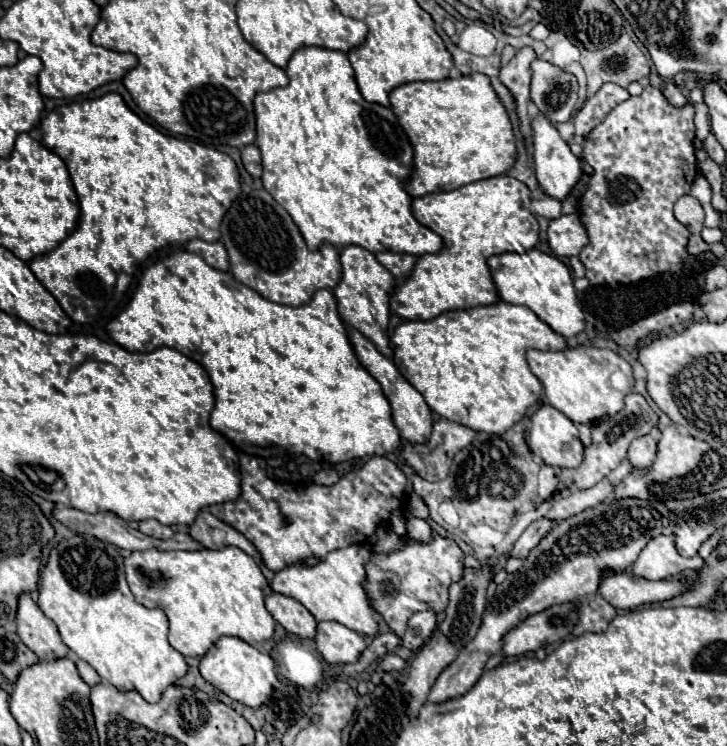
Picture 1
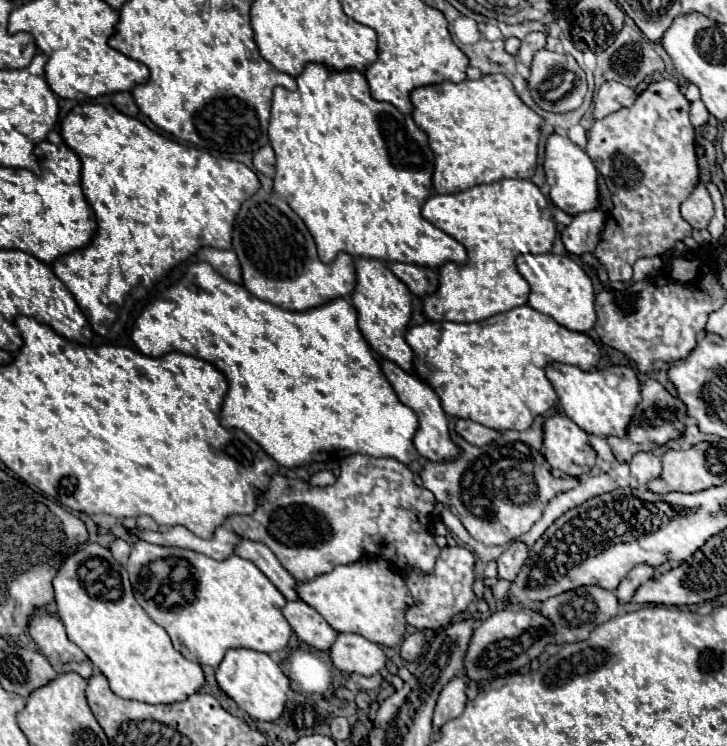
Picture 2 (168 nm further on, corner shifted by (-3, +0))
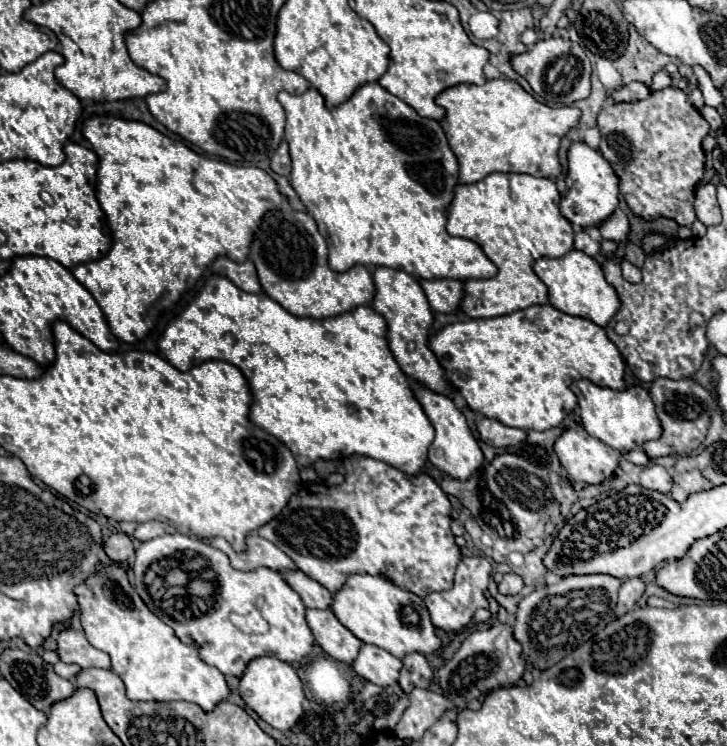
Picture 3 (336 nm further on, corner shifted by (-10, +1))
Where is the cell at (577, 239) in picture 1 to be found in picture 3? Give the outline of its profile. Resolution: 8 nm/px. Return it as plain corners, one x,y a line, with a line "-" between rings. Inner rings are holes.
616,209
612,213
612,217
600,225
600,231
602,231
604,239
612,239
612,241
620,243
620,241
626,241
626,237
628,237
630,221
622,209

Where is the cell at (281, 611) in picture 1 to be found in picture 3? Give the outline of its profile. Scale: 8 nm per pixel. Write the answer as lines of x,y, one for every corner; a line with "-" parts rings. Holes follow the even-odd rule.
308,609
306,621
316,637
316,643
336,661
352,663
358,657
362,641
348,631
330,609

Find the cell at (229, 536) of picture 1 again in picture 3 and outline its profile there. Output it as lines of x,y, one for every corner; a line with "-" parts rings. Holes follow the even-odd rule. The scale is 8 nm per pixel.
282,573
286,577
286,581
290,583
290,587
294,591
298,591
298,595
302,597
304,605
308,609
330,609
332,605
332,593
322,587
318,581
310,579
304,573

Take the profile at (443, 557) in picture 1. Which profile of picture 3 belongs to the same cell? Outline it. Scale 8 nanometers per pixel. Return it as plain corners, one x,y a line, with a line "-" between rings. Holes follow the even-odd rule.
462,557
460,565
456,569
454,587
450,591
432,593
426,597
426,607
430,609
430,617
434,621
434,627
438,627
442,631
458,633
472,621
472,615
476,609
480,609
480,607
488,609
488,599
484,593
488,589
490,573
492,573
492,565
488,559
484,559
484,557

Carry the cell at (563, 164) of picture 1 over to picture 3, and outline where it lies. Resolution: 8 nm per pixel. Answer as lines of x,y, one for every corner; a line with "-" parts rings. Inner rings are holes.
572,143
568,151
568,175
566,195
562,197
562,215
582,229
602,225
618,207
618,177
600,151
590,149
586,143

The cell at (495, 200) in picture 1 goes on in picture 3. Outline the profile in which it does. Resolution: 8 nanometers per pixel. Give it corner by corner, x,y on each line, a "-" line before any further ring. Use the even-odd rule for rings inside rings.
490,173
486,179
472,183
472,187
456,187
454,201
448,207
448,233
478,243
498,267
498,275
492,279
472,279
464,283
466,297
462,311
468,317
500,317
530,305
548,303
548,287
536,277
532,265
542,257
562,257
570,253
574,245
572,225
562,217
558,201
560,193
552,179
526,173

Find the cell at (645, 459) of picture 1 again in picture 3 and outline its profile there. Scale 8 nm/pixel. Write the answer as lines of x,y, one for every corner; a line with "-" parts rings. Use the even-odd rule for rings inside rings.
648,465
640,473
640,485
646,489
652,489
652,491
660,491
660,493
670,495
672,475
668,469
664,469
660,465

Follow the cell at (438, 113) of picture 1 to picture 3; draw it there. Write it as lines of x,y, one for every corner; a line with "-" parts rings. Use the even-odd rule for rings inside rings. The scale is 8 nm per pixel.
494,79
484,85
454,85
442,91
436,99
440,107
446,109
446,119
440,121
446,129
446,137
450,147
454,149
460,163
460,183
476,183
490,173
530,173
534,177
554,179
562,173
562,165
558,161
558,147
562,137
580,125
580,109
578,107
558,107
552,109
540,101
536,101
530,93
526,93
516,81
510,79

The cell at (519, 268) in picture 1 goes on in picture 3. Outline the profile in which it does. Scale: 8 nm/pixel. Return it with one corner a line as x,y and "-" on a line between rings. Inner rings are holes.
574,249
560,259
540,259
540,261
534,263
534,271
548,285
550,305
556,307
562,313
586,317
586,319
594,321
596,325
604,327
616,315
616,311
620,309
618,293
606,281
602,265
594,257
590,257
582,251

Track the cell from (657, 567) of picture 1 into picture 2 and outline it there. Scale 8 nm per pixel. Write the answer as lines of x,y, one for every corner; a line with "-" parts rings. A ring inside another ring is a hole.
639,564
639,566
635,566
625,578
623,578
623,582
619,584
619,588
617,588
617,598
619,598
619,602
629,602
631,600
631,596
633,596
633,592
643,584
643,582
647,582
649,578
653,578
655,576
655,566
649,566
649,564

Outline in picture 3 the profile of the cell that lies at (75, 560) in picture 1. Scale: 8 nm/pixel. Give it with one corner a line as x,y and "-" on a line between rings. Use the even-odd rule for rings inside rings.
116,565
102,569
76,587
74,593
80,603
80,623
86,639
110,655
112,671
120,675
132,701
188,701
210,713
230,697
224,675
200,659
200,645
180,641
172,627
150,613
122,569

